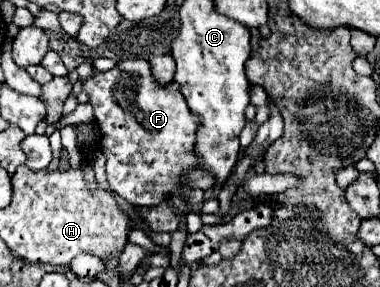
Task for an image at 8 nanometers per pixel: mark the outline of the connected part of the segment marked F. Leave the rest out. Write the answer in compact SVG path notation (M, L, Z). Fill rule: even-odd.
M85 60L75 70L83 80L83 92L89 96L89 102L95 108L95 120L103 134L103 152L107 160L107 180L111 190L135 206L157 206L171 194L175 180L185 170L197 168L197 158L193 154L197 118L185 106L185 98L179 90L181 86L177 86L175 80L169 84L157 82L147 60L123 60L107 72L95 70L93 64Z

